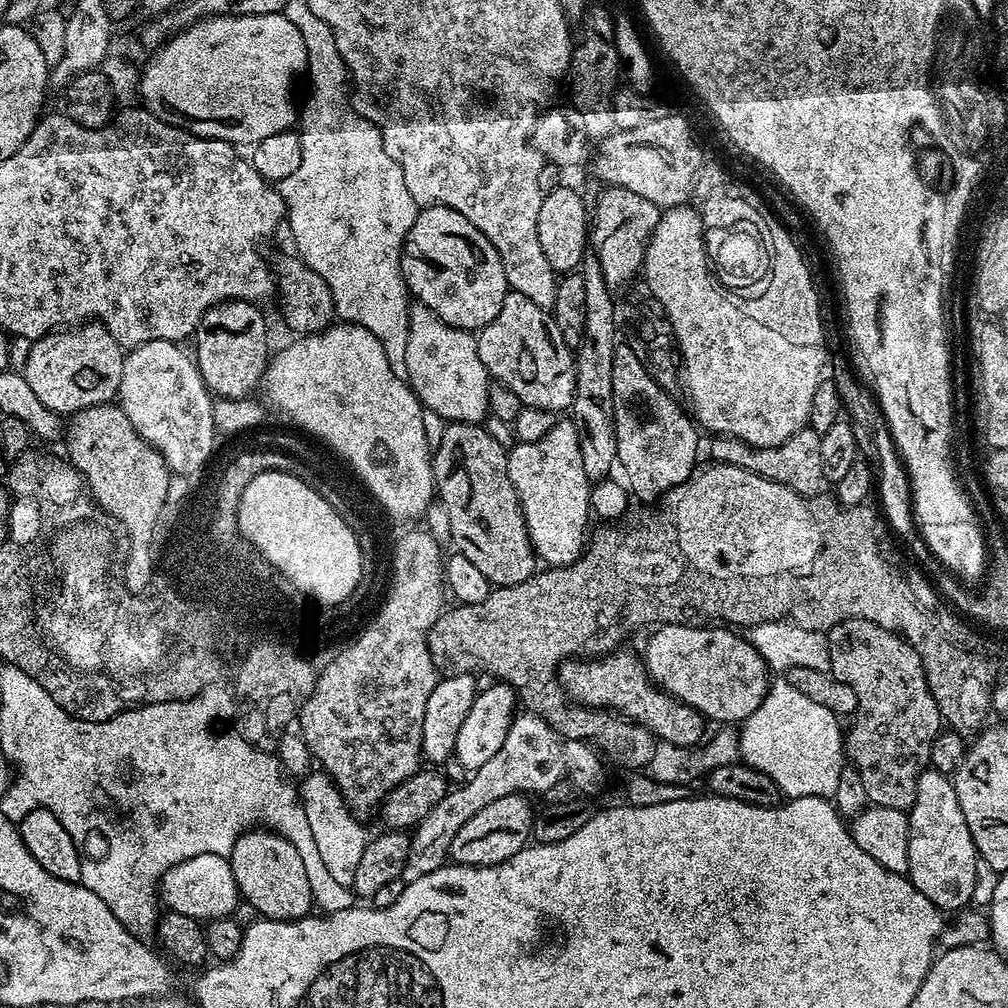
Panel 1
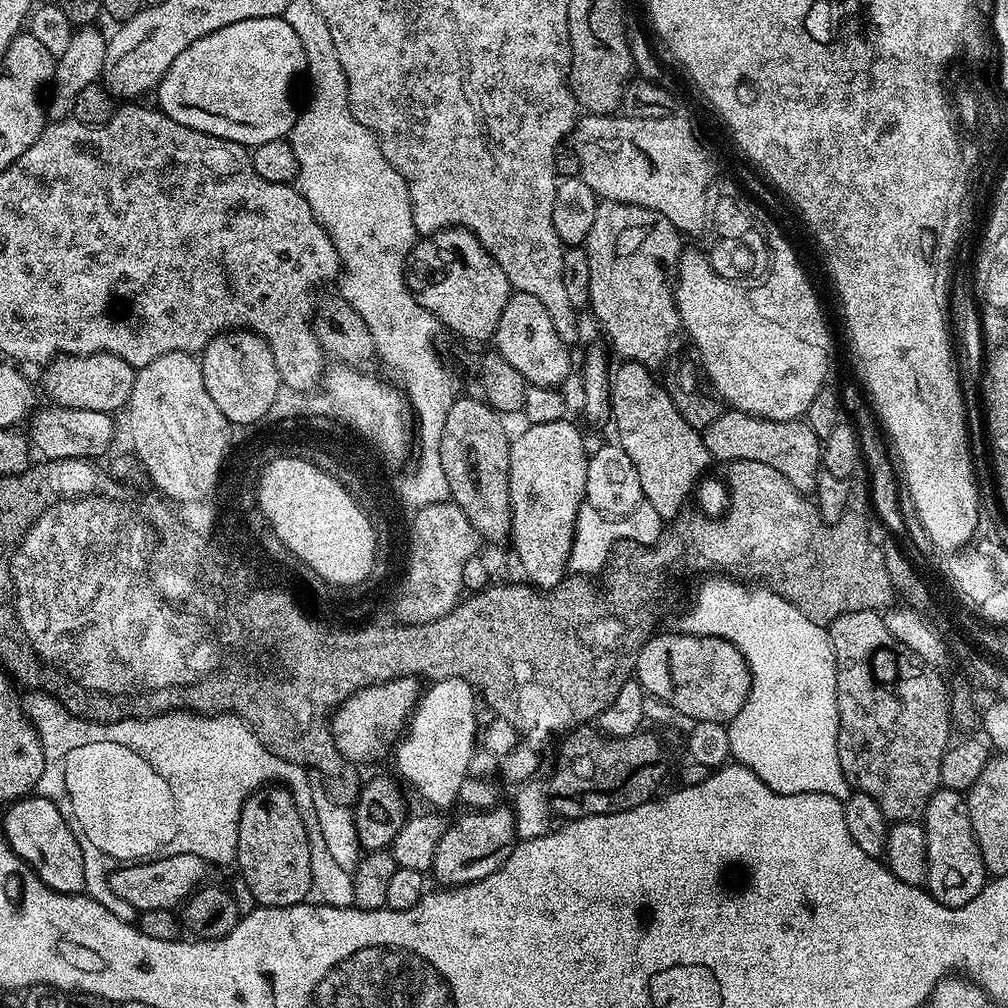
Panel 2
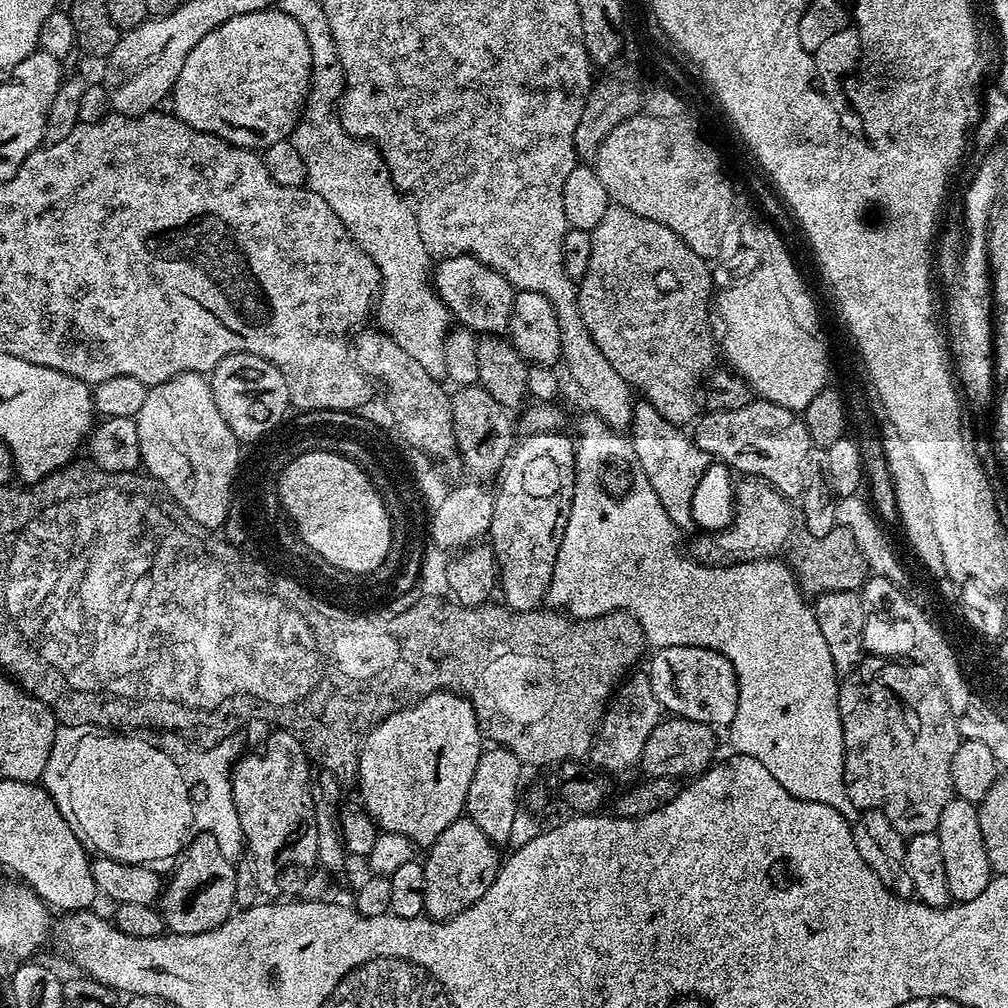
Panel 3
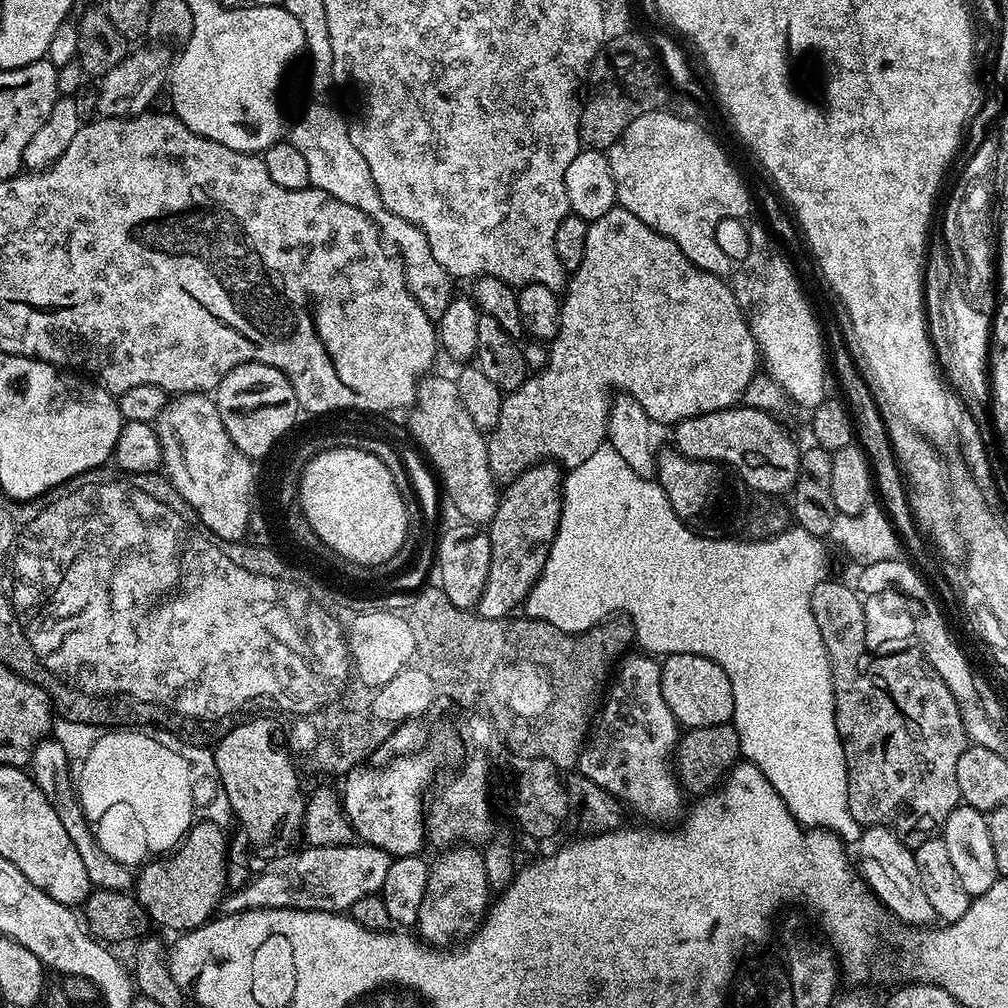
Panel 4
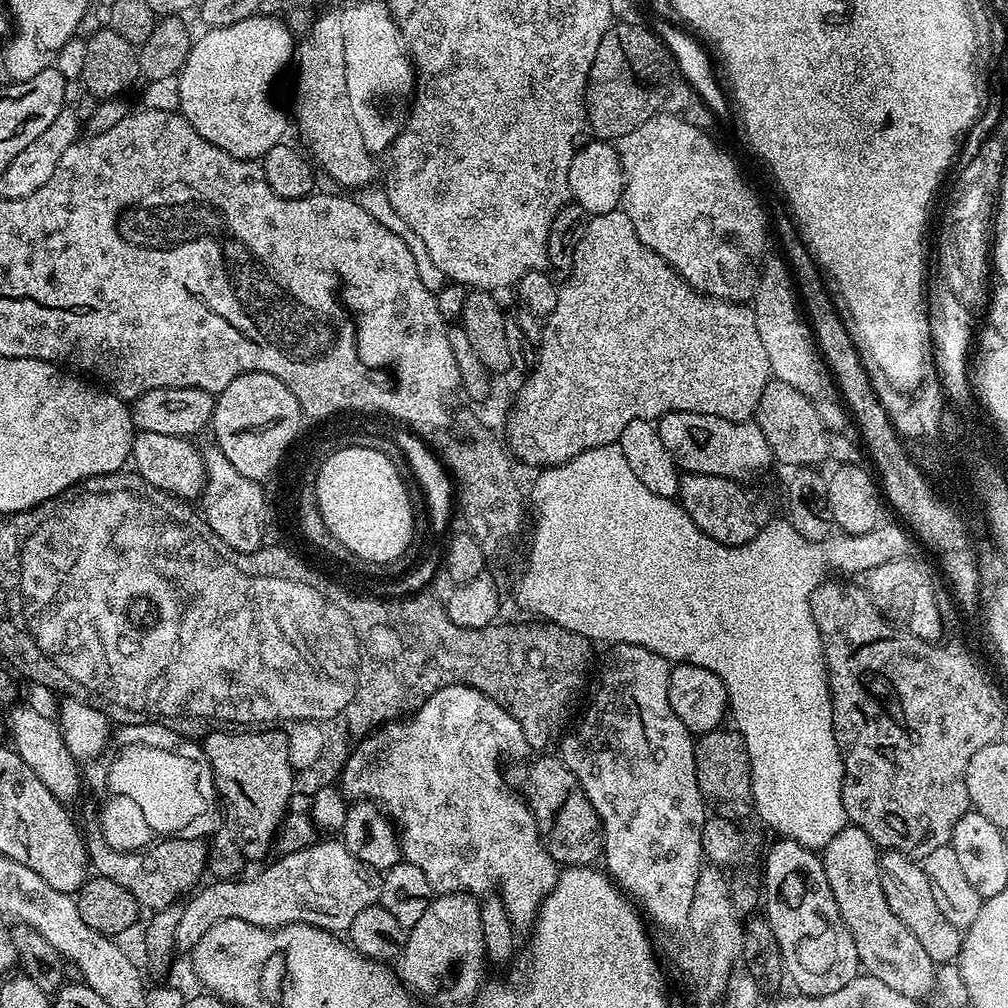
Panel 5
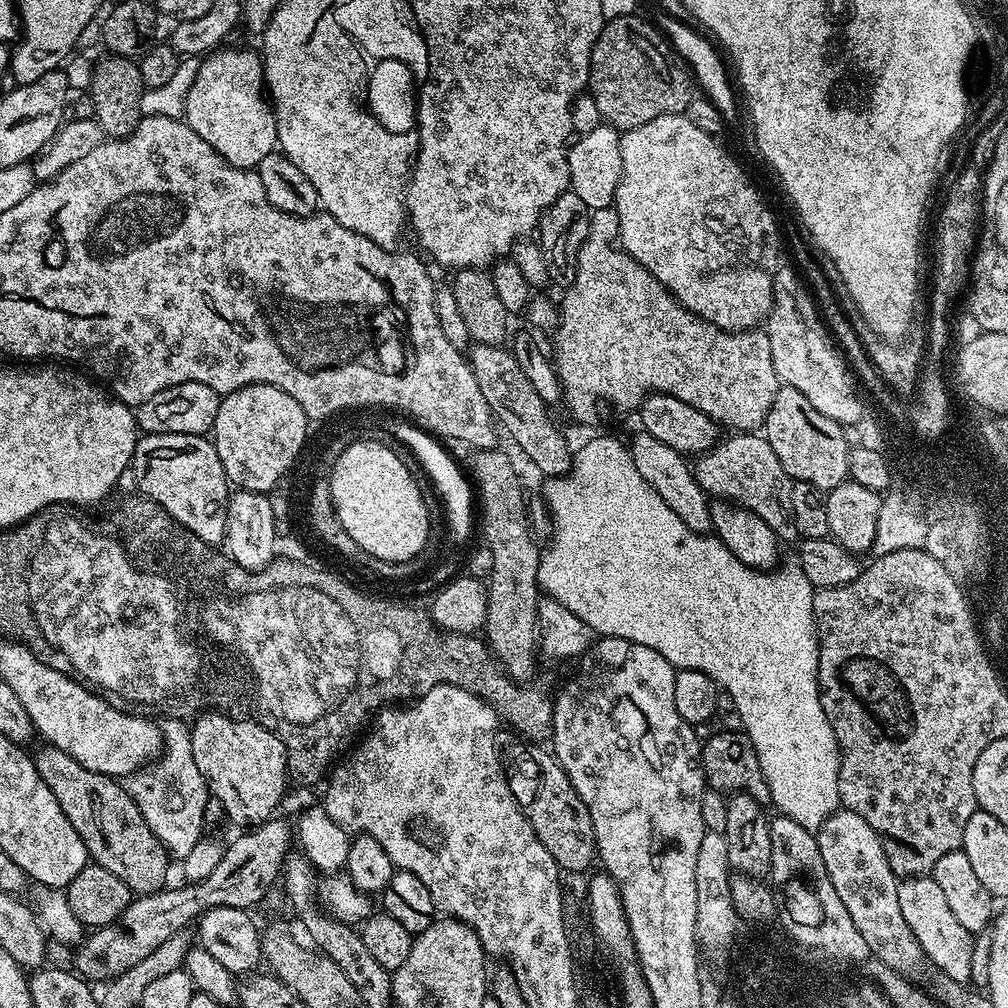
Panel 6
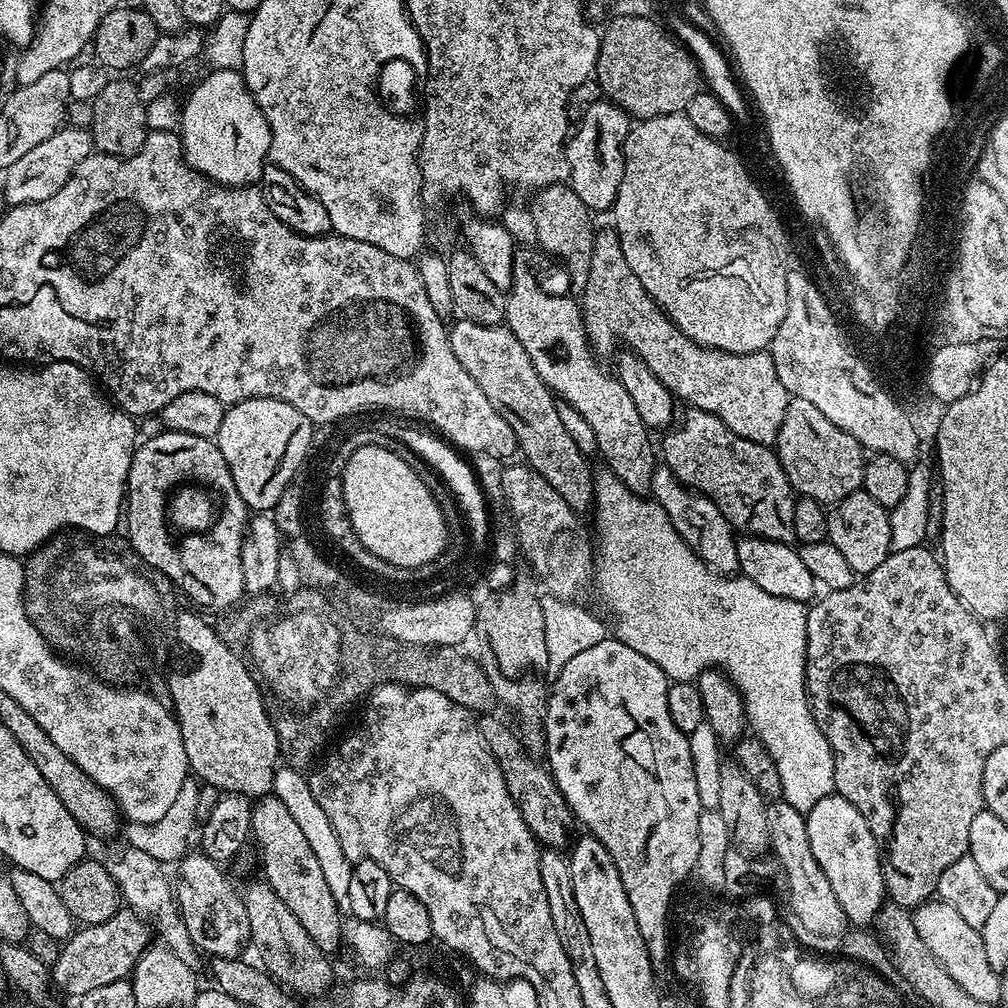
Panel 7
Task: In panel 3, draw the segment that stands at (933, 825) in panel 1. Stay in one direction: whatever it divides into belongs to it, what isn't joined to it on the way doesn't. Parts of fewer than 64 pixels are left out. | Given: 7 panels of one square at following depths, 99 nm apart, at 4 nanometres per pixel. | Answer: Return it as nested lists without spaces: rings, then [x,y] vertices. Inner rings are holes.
[[[954,798],[942,810],[936,827],[938,842],[942,842],[942,863],[946,866],[946,886],[952,900],[963,902],[978,898],[982,890],[992,881],[994,875],[990,862],[986,858],[986,846],[982,842],[982,826],[978,826],[978,808],[968,800]]]

